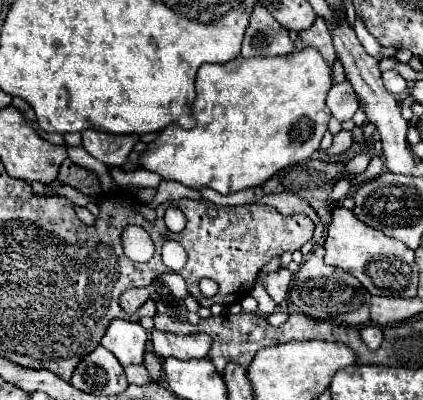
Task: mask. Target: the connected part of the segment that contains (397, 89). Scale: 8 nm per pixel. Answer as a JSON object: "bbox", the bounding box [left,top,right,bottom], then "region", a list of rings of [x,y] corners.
{"bbox":[383,72,407,94],"region":[[[383,72],[383,84],[391,94],[403,94],[407,90],[407,82],[397,72]]]}

